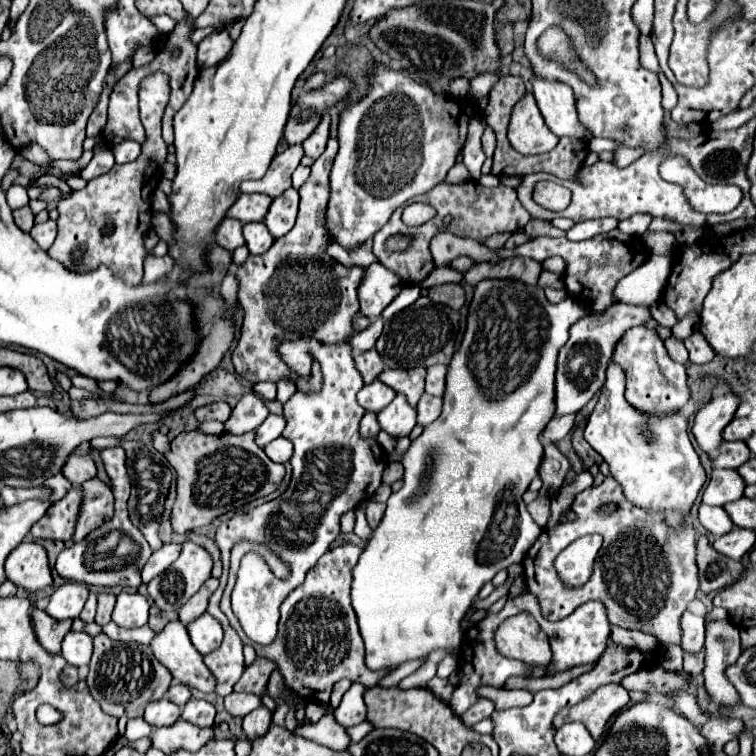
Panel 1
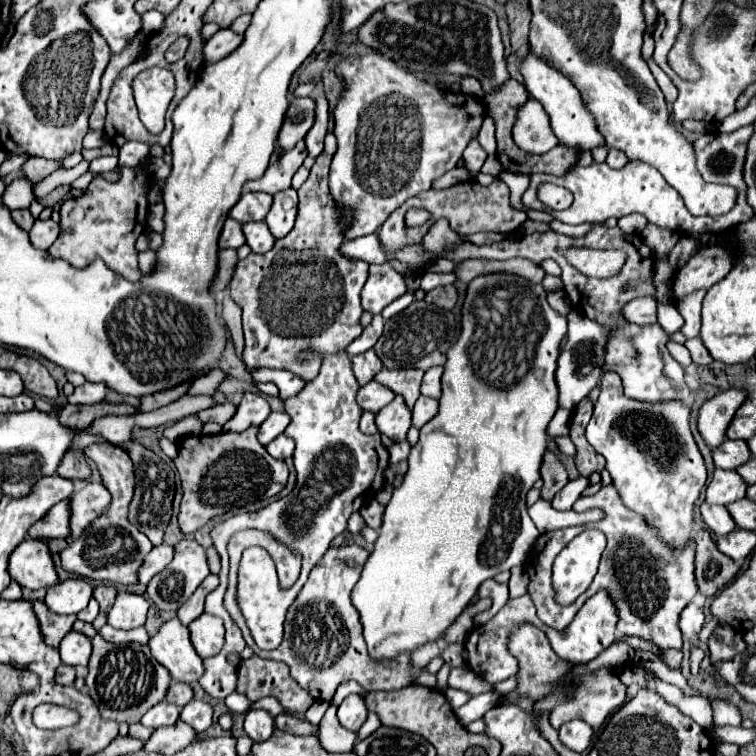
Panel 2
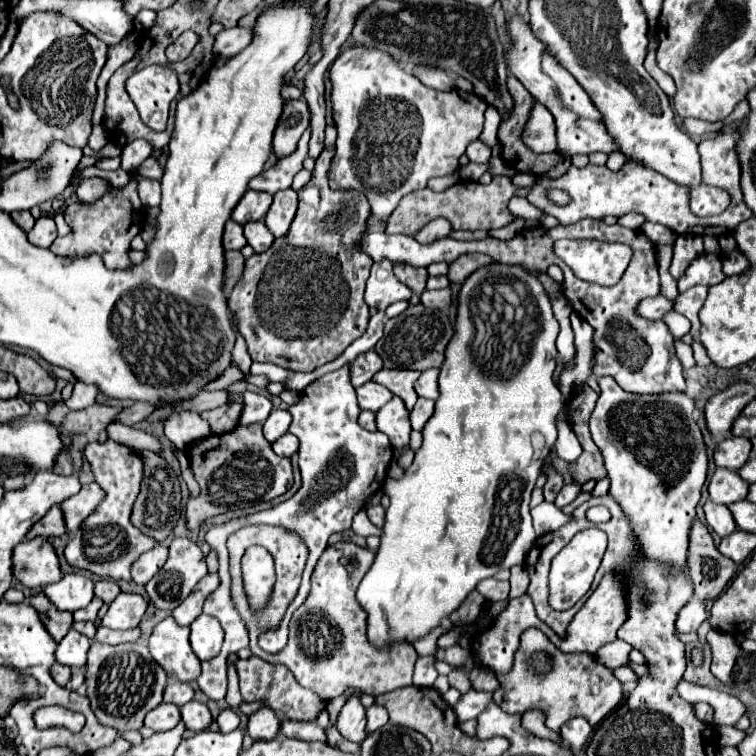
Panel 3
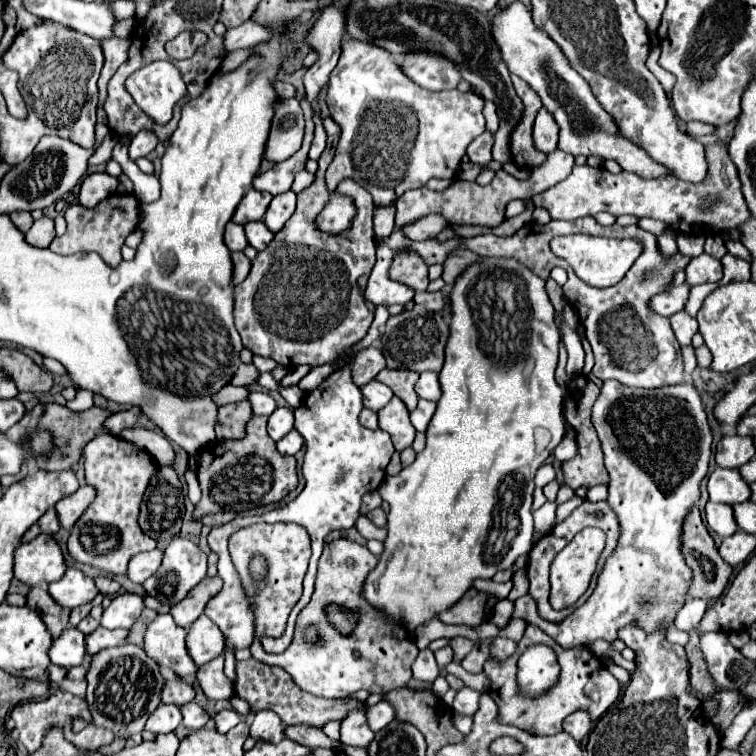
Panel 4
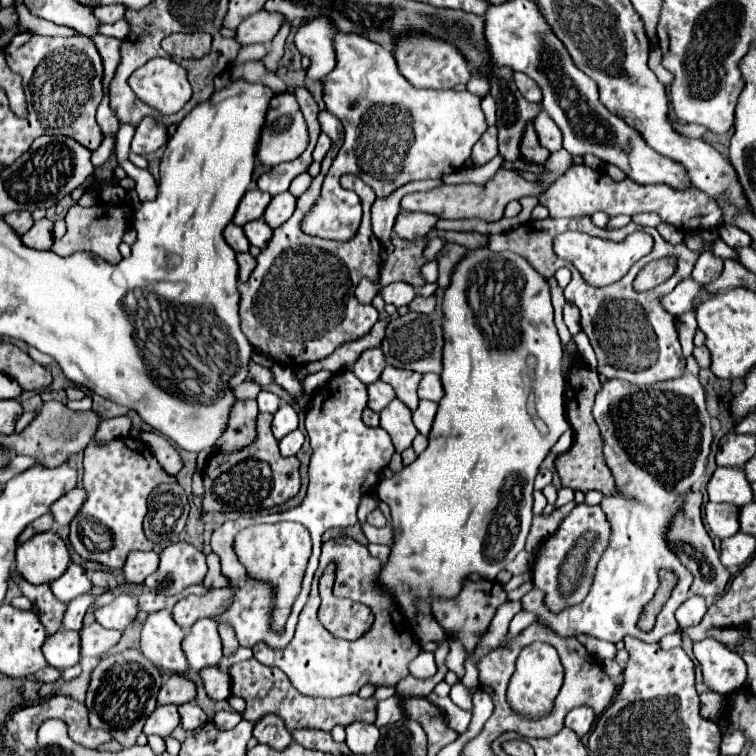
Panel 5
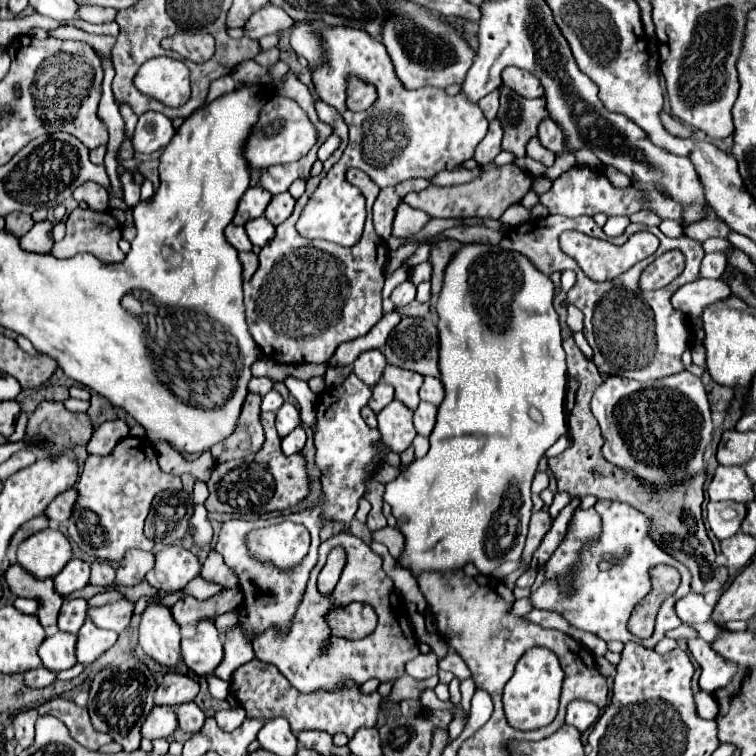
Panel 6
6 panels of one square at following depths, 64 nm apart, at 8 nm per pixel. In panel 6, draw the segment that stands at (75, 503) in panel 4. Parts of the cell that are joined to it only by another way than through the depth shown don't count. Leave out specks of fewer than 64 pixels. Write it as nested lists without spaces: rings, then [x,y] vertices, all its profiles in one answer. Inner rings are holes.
[[[70,488],[68,492],[62,492],[60,496],[56,496],[56,500],[52,500],[52,504],[48,504],[44,514],[46,514],[48,520],[54,520],[54,522],[60,524],[60,522],[70,518],[74,502],[76,502],[76,490]]]

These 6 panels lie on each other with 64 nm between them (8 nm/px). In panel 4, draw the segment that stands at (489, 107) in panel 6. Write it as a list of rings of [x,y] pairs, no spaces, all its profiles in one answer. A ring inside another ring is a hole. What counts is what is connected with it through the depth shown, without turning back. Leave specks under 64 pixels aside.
[[[490,100],[484,102],[484,118],[486,118],[486,128],[490,132],[496,132],[498,130],[498,114],[496,114],[494,102],[490,102]]]

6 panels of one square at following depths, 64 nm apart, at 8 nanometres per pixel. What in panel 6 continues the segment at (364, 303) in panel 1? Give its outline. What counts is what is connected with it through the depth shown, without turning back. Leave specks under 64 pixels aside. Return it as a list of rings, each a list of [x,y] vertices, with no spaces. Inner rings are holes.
[[[408,280],[402,282],[400,286],[396,286],[394,292],[392,292],[392,296],[390,296],[390,300],[394,302],[394,306],[406,306],[414,298],[416,298],[416,286],[412,282],[408,282]]]

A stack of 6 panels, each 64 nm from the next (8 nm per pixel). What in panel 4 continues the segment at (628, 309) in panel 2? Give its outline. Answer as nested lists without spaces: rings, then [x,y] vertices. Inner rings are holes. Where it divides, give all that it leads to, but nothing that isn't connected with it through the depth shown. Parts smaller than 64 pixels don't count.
[[[678,272],[678,280],[674,282],[672,290],[654,296],[650,300],[650,308],[654,312],[662,314],[662,316],[672,316],[672,314],[684,310],[686,300],[688,300],[688,294],[690,294],[690,284],[686,282],[684,272]]]

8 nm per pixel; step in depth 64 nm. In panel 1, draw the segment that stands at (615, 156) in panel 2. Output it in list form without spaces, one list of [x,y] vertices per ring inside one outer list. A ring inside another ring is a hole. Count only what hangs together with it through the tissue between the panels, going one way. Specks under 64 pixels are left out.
[[[616,148],[614,152],[612,152],[614,156],[612,156],[612,164],[616,164],[616,166],[628,166],[628,164],[632,164],[640,154],[642,154],[642,150],[630,150],[630,148]]]

